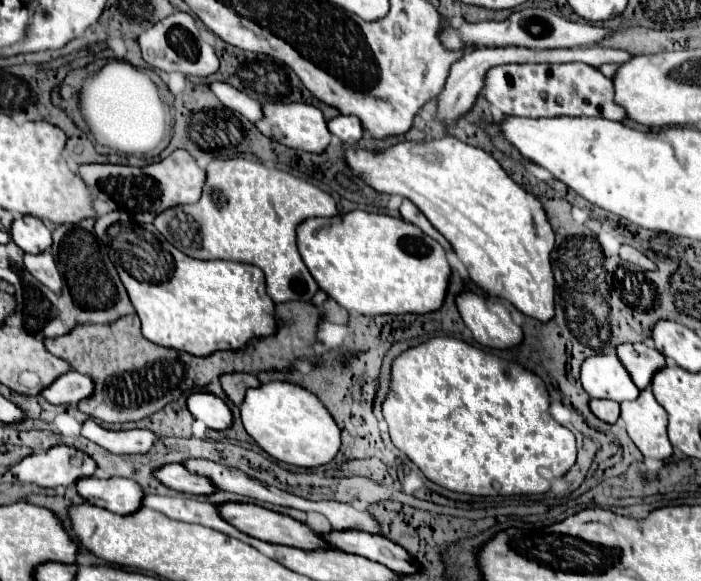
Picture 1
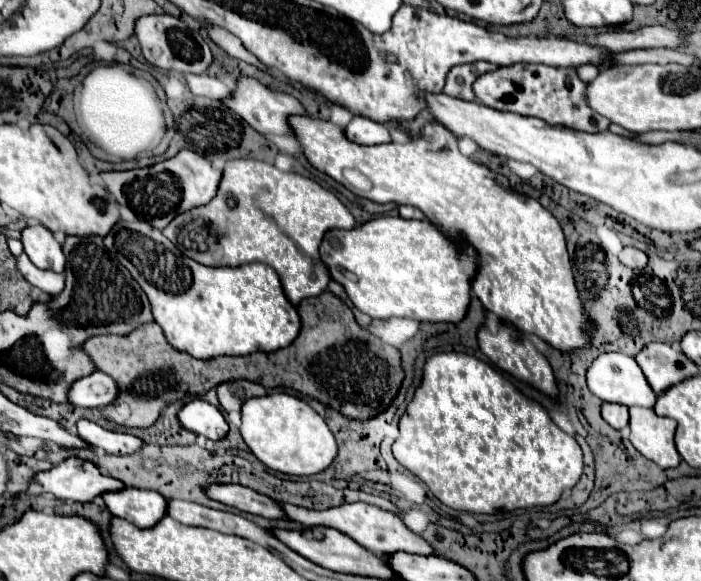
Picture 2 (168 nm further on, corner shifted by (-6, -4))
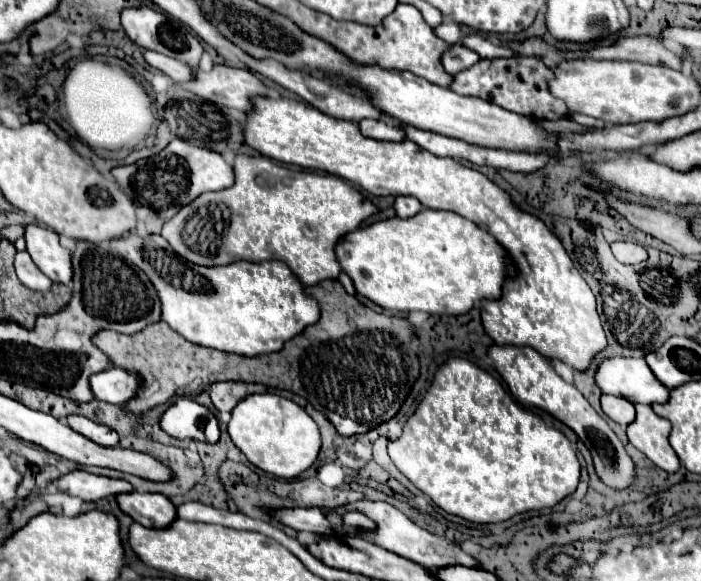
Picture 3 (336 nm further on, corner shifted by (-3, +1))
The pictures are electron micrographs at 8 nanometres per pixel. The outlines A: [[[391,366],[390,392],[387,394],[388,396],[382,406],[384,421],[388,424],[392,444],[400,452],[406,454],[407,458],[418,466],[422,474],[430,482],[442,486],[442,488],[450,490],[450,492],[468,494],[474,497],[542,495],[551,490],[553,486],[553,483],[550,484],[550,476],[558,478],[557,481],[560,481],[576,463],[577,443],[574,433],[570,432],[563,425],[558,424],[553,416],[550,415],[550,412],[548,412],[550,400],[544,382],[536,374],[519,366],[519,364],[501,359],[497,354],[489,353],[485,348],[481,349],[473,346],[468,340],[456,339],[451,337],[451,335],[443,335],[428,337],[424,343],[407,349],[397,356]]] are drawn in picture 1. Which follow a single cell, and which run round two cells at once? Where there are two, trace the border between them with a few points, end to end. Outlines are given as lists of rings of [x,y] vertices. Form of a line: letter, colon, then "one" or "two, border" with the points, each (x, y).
A: one

